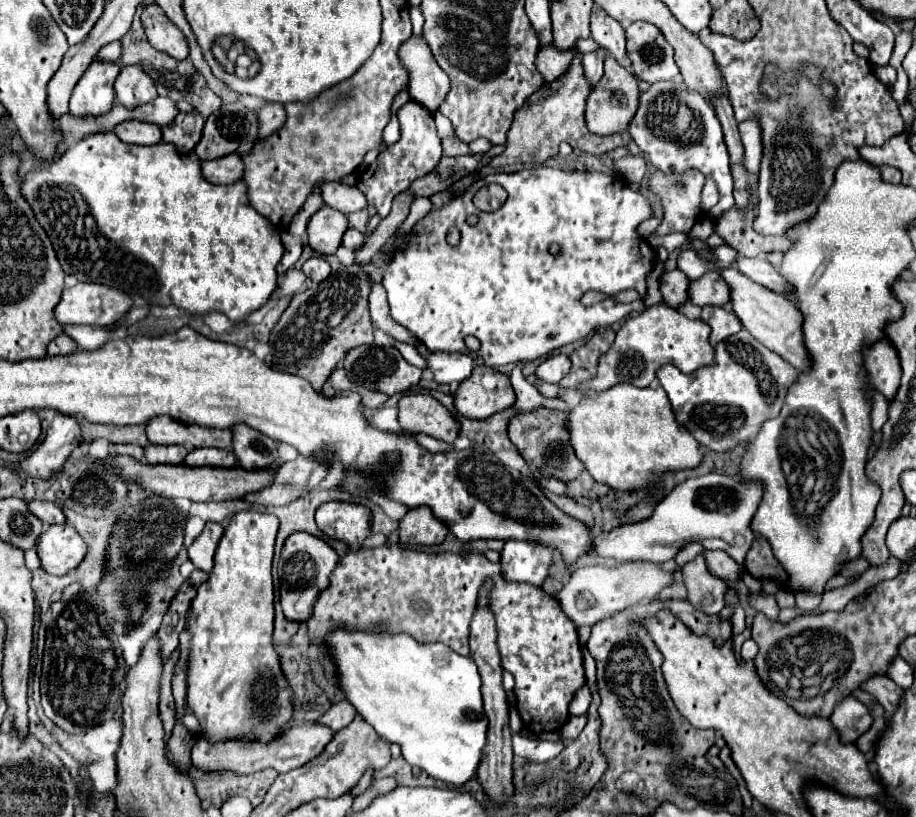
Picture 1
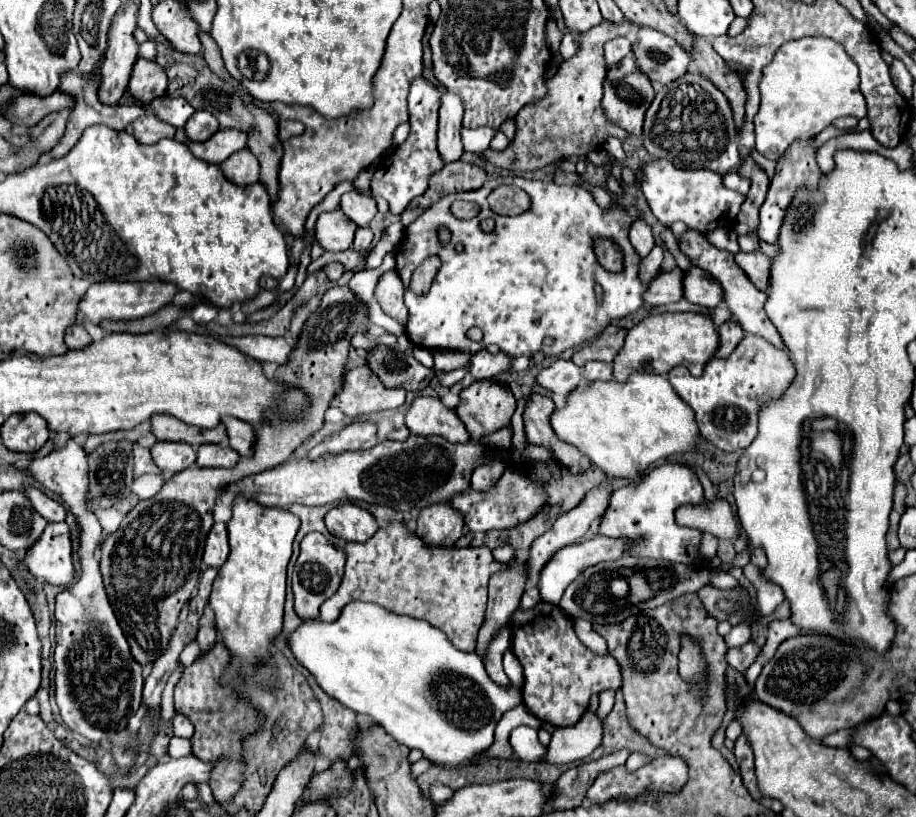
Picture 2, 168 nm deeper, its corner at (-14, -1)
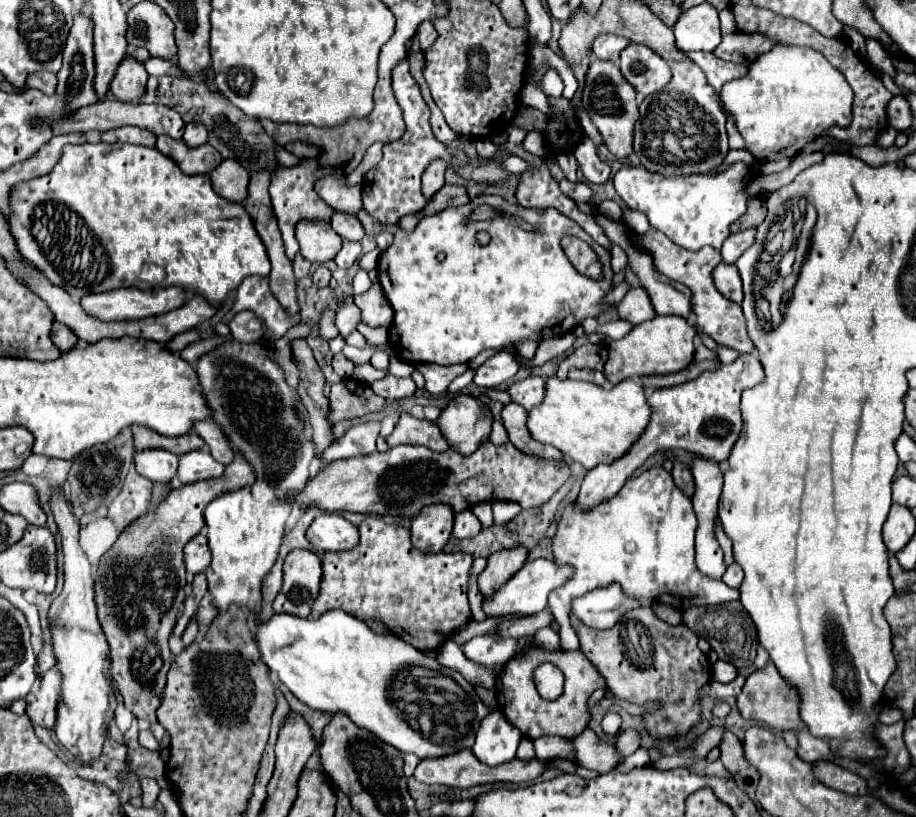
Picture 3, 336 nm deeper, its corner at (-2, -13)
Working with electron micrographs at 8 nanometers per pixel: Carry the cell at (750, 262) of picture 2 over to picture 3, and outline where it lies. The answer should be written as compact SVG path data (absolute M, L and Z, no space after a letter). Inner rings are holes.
M720 262L712 272L714 284L722 296L740 304L742 302L742 280L738 278L738 270L732 264Z

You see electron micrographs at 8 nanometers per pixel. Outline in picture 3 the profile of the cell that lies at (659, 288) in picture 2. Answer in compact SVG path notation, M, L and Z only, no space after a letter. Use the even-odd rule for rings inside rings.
M640 286L638 288L632 288L624 300L618 304L618 316L620 320L626 320L630 324L642 324L650 318L654 318L654 308L650 306L650 298L646 298L646 290L642 290Z

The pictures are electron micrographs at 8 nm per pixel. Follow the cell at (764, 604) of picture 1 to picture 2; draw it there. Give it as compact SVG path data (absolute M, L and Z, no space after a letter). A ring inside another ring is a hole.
M746 564L744 566L744 576L752 582L754 590L756 590L756 600L758 600L758 610L762 614L772 614L782 602L784 602L784 592L778 584L768 582L762 572L754 566L754 564Z

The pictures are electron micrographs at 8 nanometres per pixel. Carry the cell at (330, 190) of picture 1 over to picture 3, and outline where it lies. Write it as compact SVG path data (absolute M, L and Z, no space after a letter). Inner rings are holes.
M334 212L332 216L332 228L344 238L344 240L362 240L364 238L364 228L360 224L360 220L354 214L342 214L342 212Z

